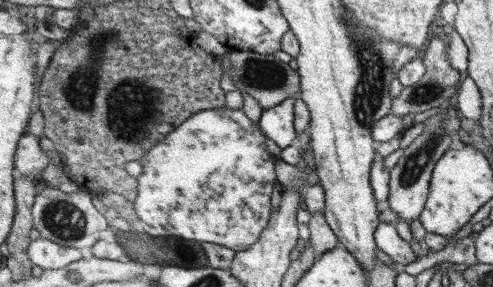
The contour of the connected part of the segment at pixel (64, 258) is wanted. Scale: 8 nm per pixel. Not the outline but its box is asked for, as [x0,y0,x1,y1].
[26,237,81,270]

